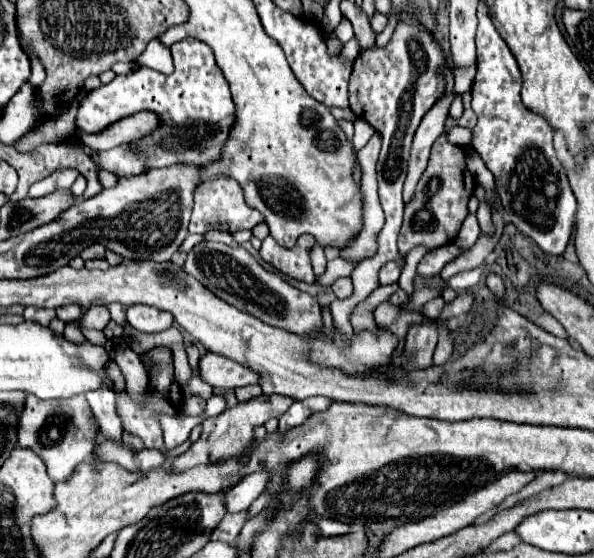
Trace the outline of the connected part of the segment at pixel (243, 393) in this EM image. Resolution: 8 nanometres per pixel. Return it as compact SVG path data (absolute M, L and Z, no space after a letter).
M256 385L256 387L240 387L240 389L235 389L234 393L236 393L238 401L250 401L254 397L260 397L262 389L260 389L260 385Z

